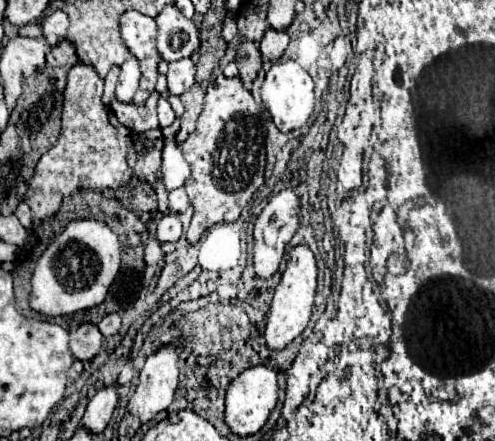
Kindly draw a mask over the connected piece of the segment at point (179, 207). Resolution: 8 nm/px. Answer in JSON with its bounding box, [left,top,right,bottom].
[169,188,189,214]

